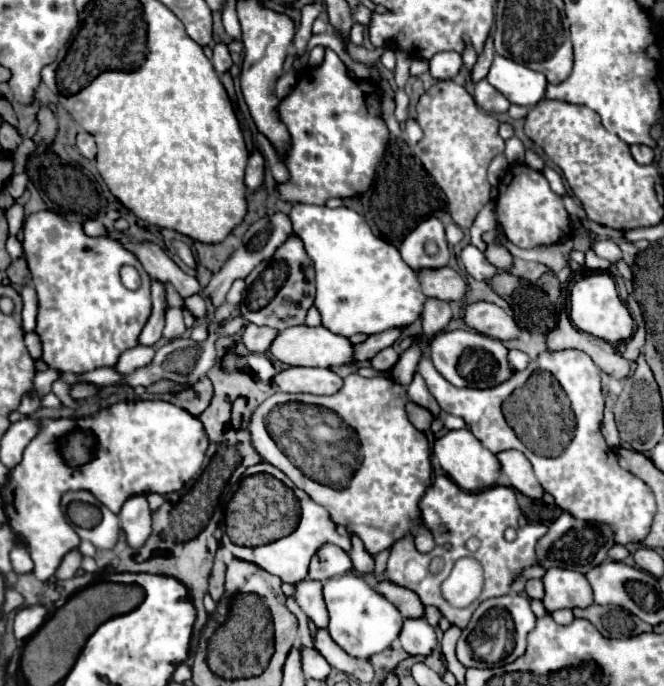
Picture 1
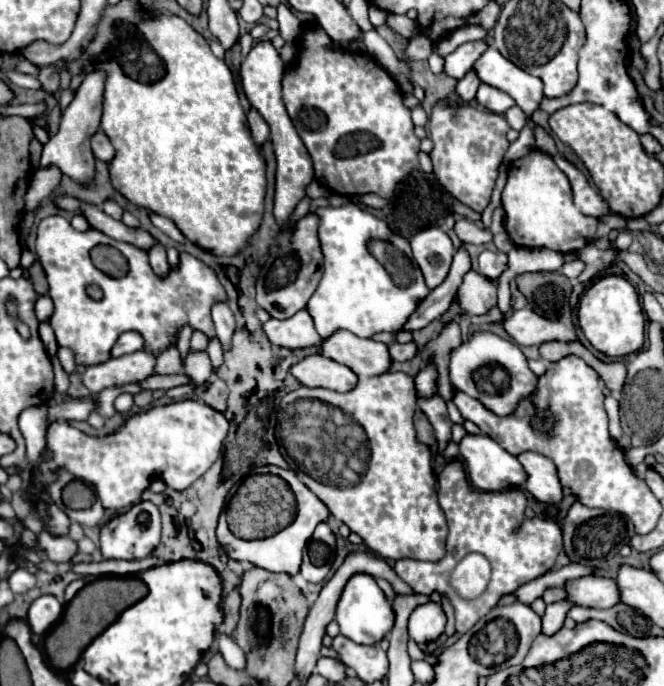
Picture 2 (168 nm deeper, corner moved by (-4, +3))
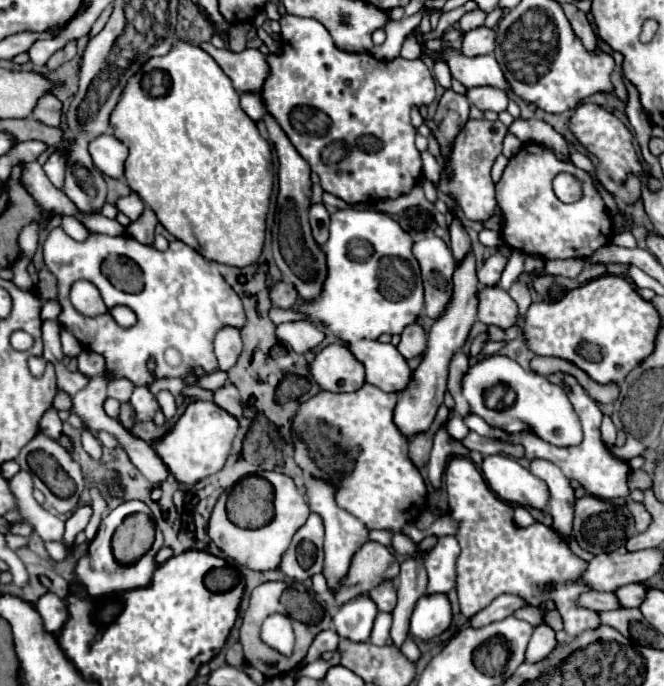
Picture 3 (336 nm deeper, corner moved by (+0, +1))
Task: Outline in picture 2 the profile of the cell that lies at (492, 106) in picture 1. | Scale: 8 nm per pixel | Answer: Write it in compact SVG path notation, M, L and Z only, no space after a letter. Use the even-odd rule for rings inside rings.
M480 84L478 94L476 94L476 102L478 102L482 108L494 112L494 114L504 114L508 108L514 106L512 96L508 96L506 92L502 92L502 90L498 90L498 88L492 88L492 86L488 86L488 84Z

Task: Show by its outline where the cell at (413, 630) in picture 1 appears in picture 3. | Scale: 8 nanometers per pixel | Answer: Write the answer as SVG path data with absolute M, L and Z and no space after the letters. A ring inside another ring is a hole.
M444 594L422 596L410 618L410 634L420 640L432 640L450 626L450 620L450 602Z

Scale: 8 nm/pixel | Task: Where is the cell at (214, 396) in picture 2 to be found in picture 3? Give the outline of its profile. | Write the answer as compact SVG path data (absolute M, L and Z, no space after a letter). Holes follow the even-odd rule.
M226 382L220 390L214 392L214 404L218 404L220 408L224 408L228 414L232 414L236 418L240 418L242 412L244 412L240 396L238 396L238 390L230 382Z

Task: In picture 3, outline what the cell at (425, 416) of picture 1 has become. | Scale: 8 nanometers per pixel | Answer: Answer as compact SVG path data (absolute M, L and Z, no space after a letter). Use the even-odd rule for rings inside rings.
M426 430L424 434L416 434L416 438L410 438L410 458L418 468L422 468L428 462L430 450L432 450L430 430Z

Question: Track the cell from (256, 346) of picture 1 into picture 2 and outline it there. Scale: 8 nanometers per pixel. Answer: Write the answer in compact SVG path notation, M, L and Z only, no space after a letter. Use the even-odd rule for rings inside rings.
M300 310L292 318L286 318L286 320L276 320L276 318L268 320L264 324L264 332L272 340L272 344L284 346L290 350L310 348L322 342L306 310Z

